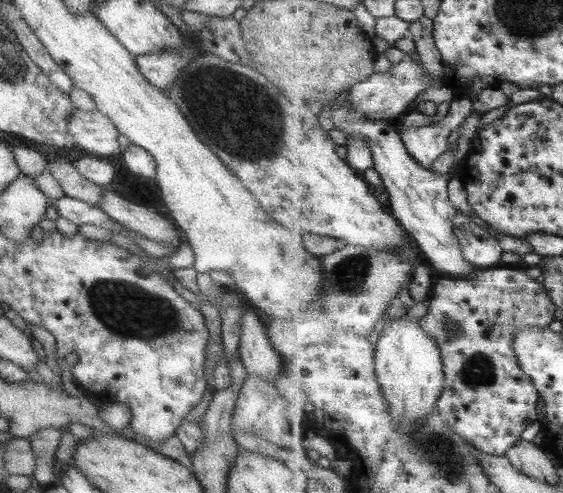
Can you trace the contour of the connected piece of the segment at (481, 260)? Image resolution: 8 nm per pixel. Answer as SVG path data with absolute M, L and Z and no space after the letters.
M462 213L456 217L455 233L463 246L464 254L470 262L476 263L480 269L490 269L501 266L504 250L499 240L488 232L488 229L480 228L478 224L470 221L468 216Z

